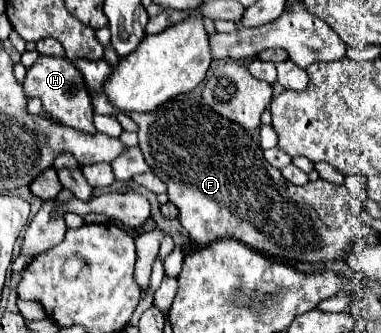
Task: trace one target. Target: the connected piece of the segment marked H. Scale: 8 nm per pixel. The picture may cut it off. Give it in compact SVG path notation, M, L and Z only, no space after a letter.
M40 56L34 62L34 66L26 72L24 92L28 94L28 98L40 98L44 110L60 124L66 124L80 132L90 132L90 134L96 132L92 122L94 108L92 108L90 94L86 92L86 82L82 80L82 74L78 74L78 68L74 68L74 64L68 62L66 58Z

